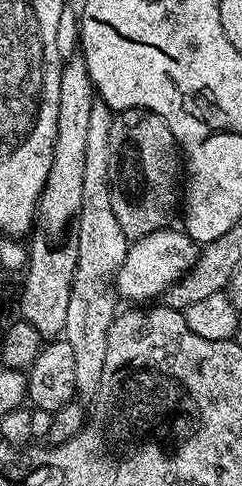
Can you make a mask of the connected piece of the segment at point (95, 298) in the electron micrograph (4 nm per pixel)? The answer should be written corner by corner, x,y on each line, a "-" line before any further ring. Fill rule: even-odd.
102,102
93,103
90,110
90,126
86,137
86,167
82,169
82,214
78,214
78,266
72,279
70,290
70,307
66,309
66,326
63,339
70,342
74,353
74,382
76,396
81,401
91,402
96,399
98,386
102,386
102,366
106,366
106,334
112,325
112,319
118,315
118,297
113,287
116,272
128,253
130,243
128,236
118,226
118,218
114,218
114,209
110,207
110,126
113,109

